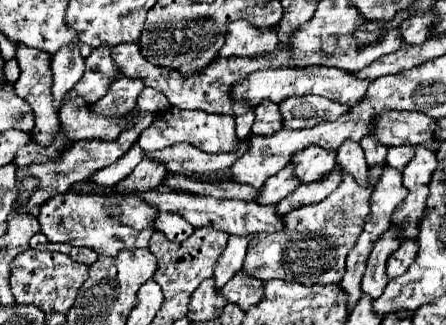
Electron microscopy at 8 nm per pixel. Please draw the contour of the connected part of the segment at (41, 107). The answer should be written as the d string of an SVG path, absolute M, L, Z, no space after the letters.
M20 45L18 53L16 53L16 59L18 59L20 71L22 71L20 79L16 81L16 95L26 99L32 105L34 117L36 117L36 125L34 125L34 129L30 133L32 135L32 143L36 143L36 145L50 145L50 141L54 141L54 133L58 133L58 129L60 129L58 109L53 107L53 77L50 69L51 54Z

